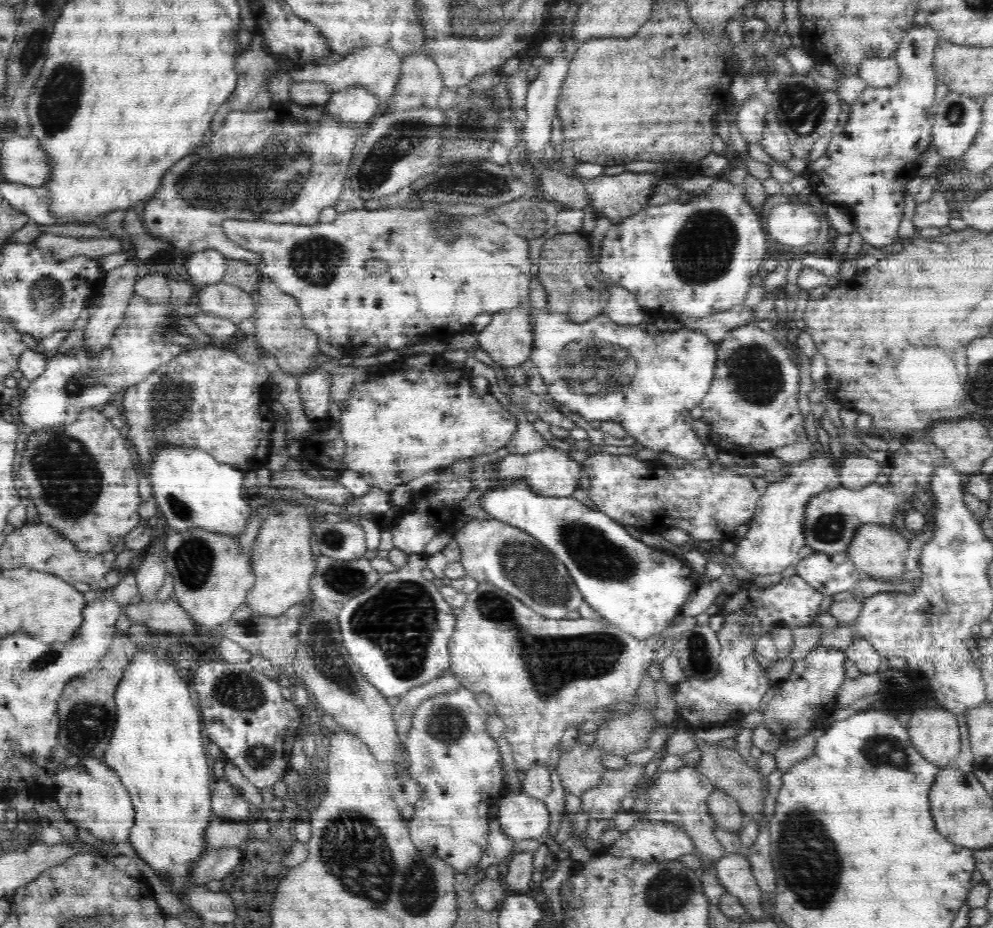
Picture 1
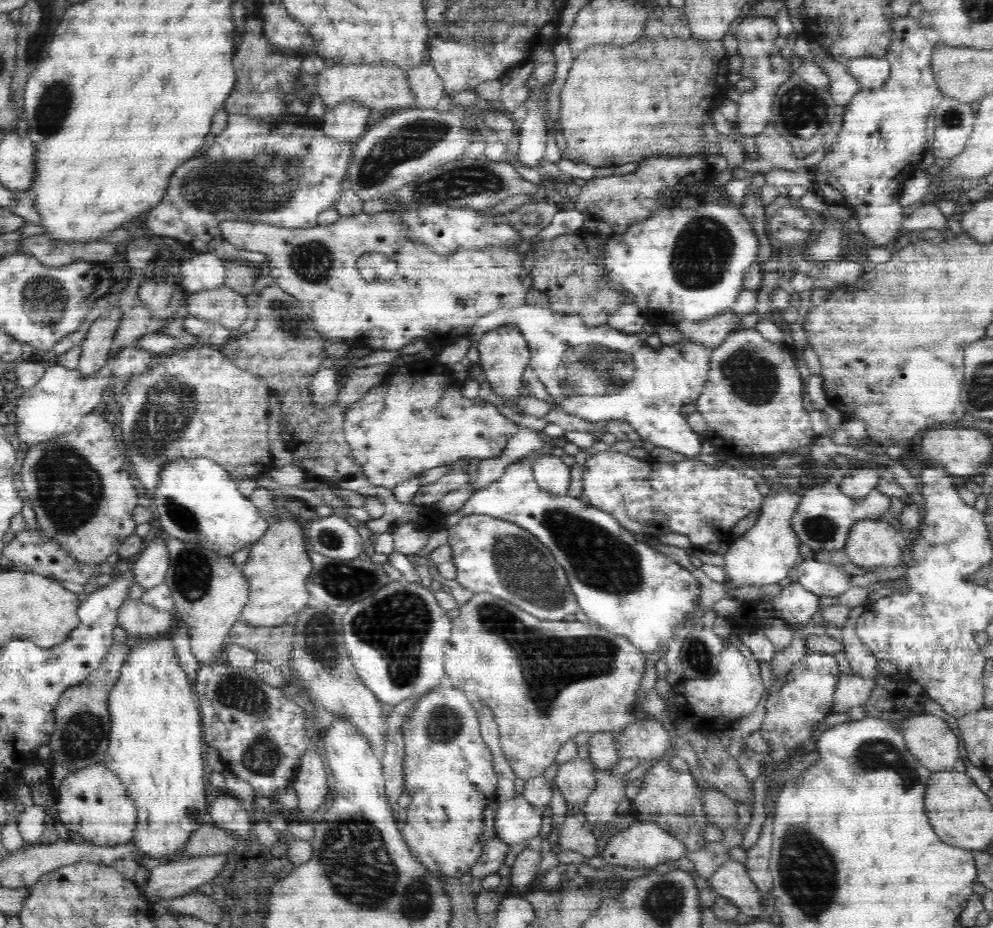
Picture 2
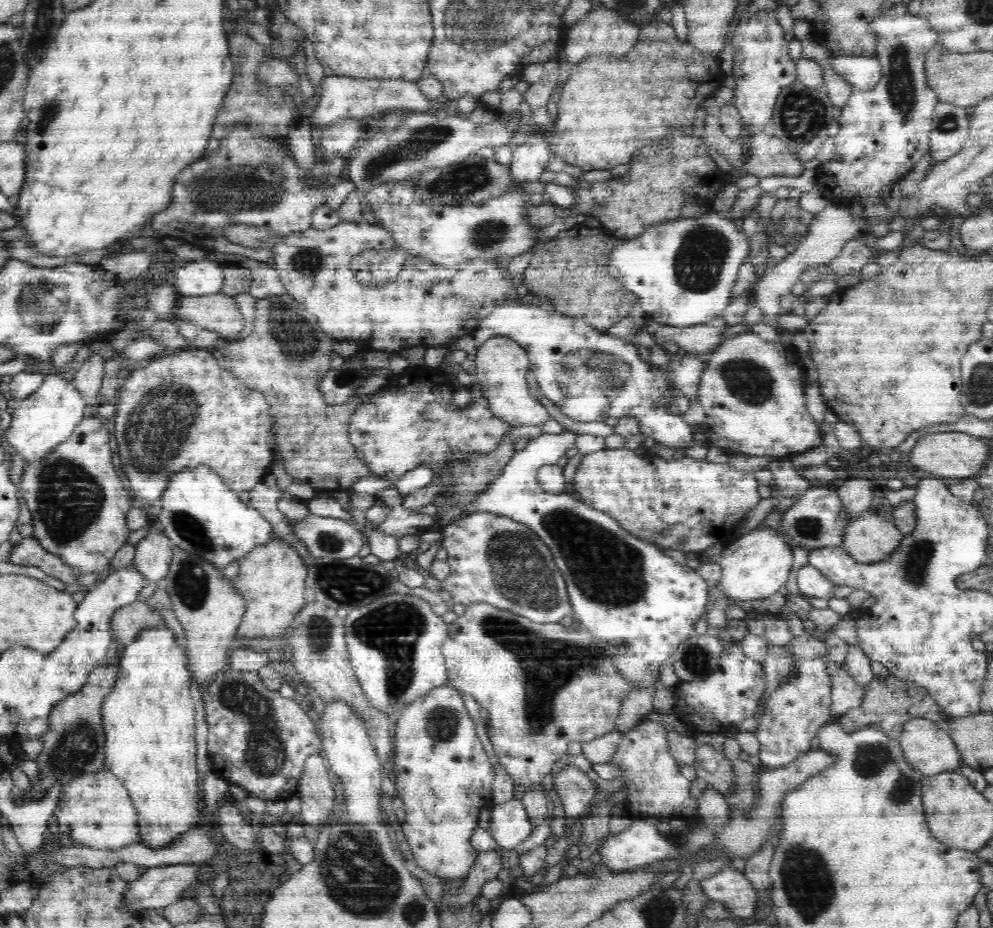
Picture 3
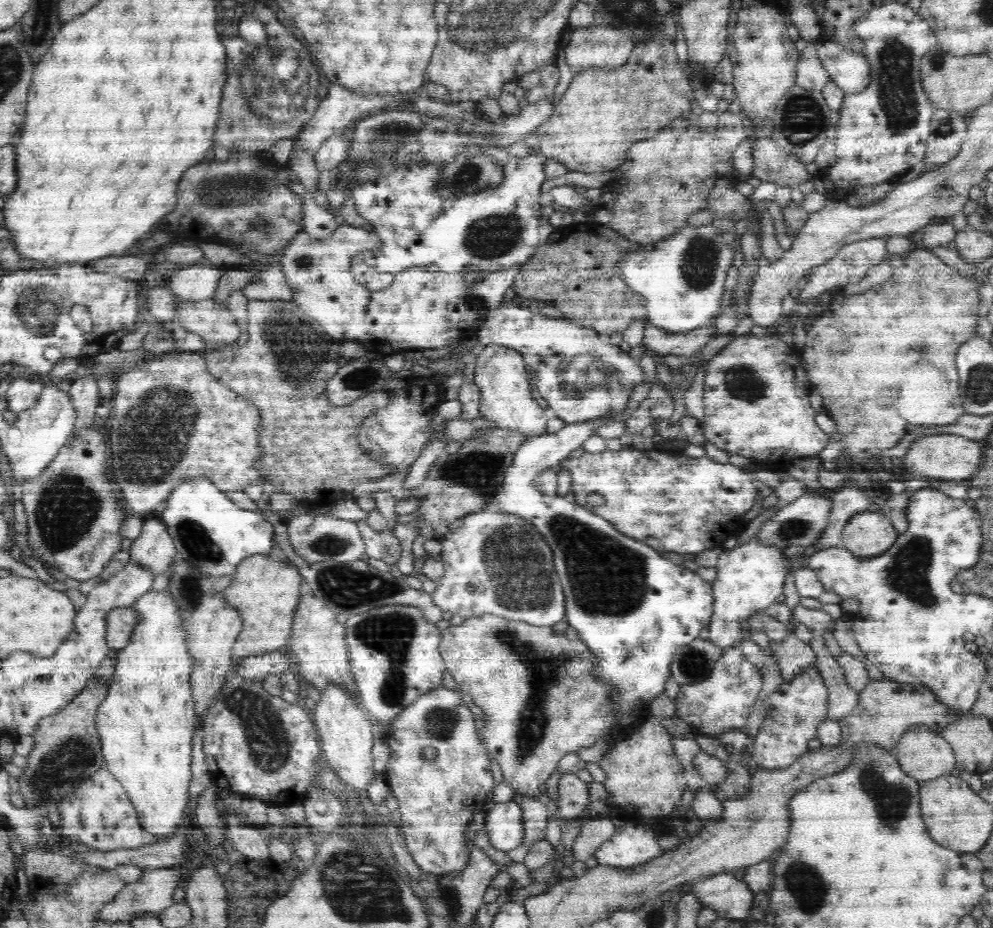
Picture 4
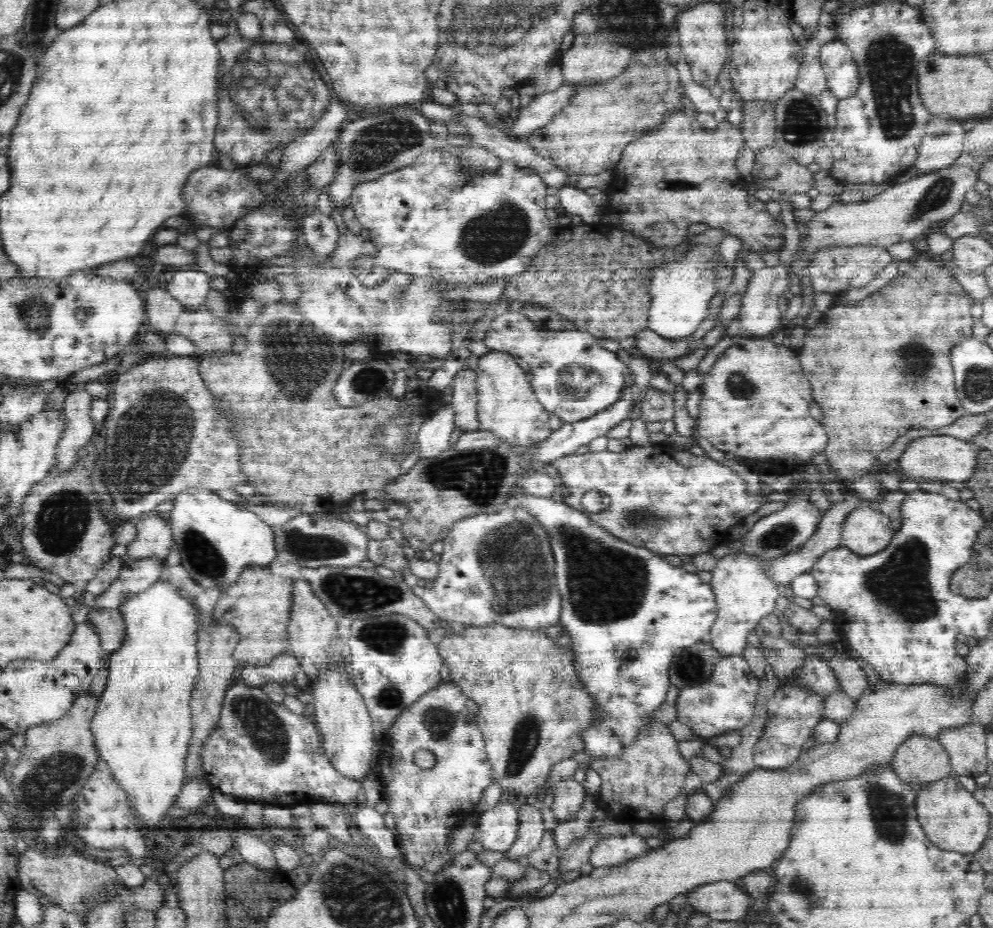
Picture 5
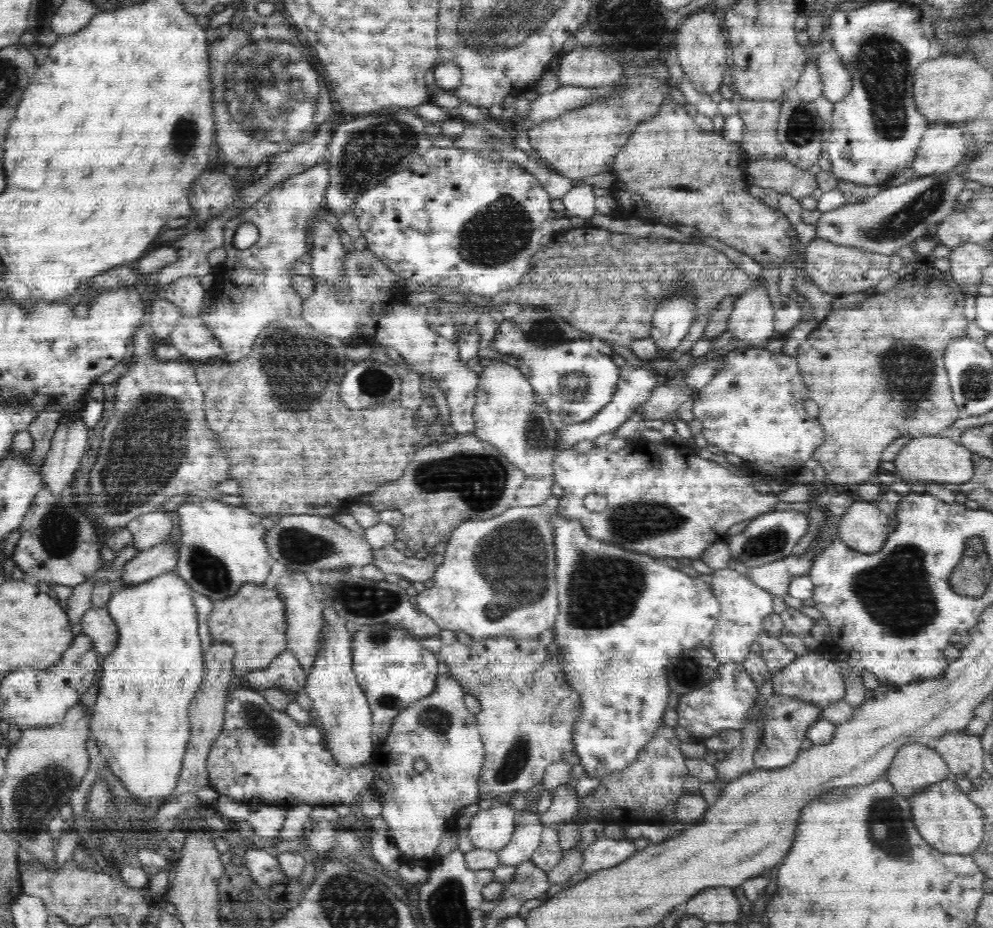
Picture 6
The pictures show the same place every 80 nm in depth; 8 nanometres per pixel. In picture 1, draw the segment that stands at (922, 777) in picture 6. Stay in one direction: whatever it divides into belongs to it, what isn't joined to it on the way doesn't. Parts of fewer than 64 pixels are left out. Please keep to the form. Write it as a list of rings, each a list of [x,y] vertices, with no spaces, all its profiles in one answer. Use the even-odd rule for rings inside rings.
[[[924,706],[910,716],[907,731],[913,747],[932,764],[954,765],[960,752],[957,716],[941,706]]]

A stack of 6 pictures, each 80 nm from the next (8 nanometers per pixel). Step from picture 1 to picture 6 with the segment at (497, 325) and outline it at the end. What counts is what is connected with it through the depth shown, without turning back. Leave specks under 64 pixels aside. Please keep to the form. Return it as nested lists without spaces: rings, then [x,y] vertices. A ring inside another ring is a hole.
[[[490,366],[484,372],[479,374],[478,394],[476,395],[476,404],[473,410],[474,430],[472,431],[478,437],[478,440],[487,442],[495,447],[511,462],[516,468],[519,468],[527,478],[553,476],[553,460],[557,456],[558,432],[559,430],[552,425],[548,418],[549,410],[546,406],[540,405],[534,401],[534,389],[529,383],[528,378],[518,372],[518,368],[512,366]]]

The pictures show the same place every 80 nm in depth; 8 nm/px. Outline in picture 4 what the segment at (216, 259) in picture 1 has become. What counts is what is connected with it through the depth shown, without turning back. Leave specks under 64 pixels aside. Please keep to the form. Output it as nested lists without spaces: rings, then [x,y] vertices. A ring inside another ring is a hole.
[[[207,261],[185,265],[173,272],[169,287],[178,300],[192,303],[212,299],[219,285],[222,269]]]

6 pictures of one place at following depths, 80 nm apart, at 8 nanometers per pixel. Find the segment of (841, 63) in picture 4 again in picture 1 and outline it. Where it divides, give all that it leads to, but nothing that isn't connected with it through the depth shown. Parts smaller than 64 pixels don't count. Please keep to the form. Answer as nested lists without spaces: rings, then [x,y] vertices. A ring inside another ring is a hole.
[[[874,57],[863,60],[858,67],[857,75],[866,82],[867,87],[884,88],[896,84],[901,75],[900,67],[894,57]]]

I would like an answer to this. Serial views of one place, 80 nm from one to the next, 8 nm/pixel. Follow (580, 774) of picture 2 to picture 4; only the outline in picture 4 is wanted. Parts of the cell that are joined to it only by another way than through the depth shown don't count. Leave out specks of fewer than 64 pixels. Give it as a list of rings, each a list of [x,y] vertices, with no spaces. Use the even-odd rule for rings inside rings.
[[[568,772],[561,777],[558,784],[559,799],[552,810],[558,821],[578,818],[590,802],[589,784],[580,780],[576,772]]]

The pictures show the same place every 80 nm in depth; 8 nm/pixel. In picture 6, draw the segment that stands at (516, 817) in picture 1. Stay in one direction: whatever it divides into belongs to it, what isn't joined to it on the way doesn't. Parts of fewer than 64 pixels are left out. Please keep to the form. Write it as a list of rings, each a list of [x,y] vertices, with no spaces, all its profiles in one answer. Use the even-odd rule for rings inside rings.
[[[506,804],[480,809],[466,828],[474,848],[493,851],[503,849],[512,838],[517,814],[514,806]]]

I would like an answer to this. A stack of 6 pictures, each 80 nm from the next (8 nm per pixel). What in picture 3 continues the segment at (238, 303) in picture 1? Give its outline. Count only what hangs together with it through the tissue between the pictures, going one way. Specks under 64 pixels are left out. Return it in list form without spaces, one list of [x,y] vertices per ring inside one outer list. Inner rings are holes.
[[[221,291],[202,297],[179,296],[172,317],[219,332],[222,342],[236,339],[237,334],[244,328],[244,319],[234,296],[230,297]]]

